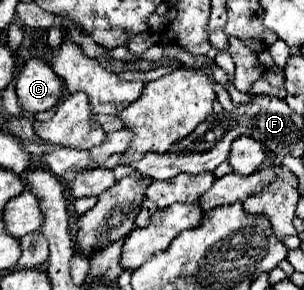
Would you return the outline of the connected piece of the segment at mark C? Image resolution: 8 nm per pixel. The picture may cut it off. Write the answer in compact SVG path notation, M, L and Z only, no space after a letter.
M30 58L16 80L18 104L30 114L50 110L62 98L62 80L44 58Z

